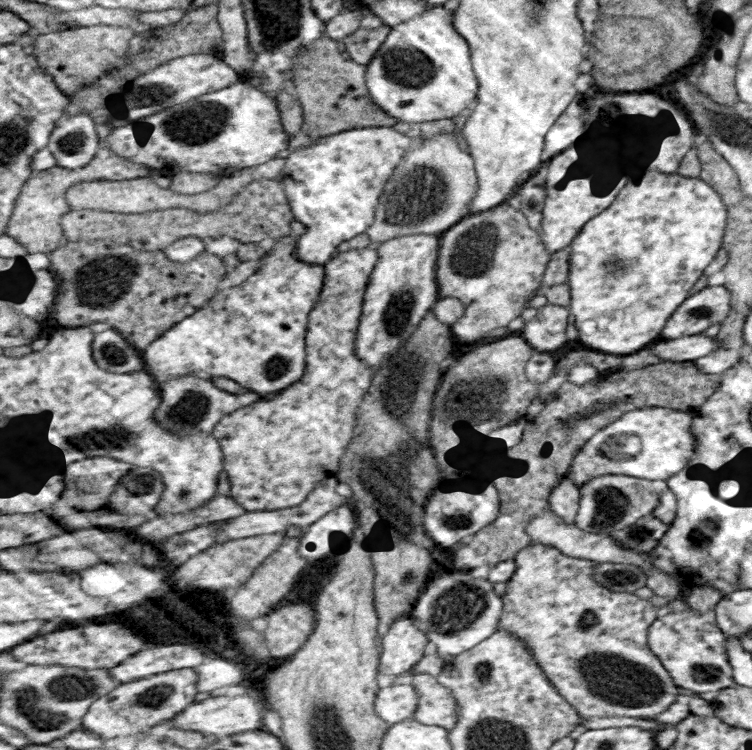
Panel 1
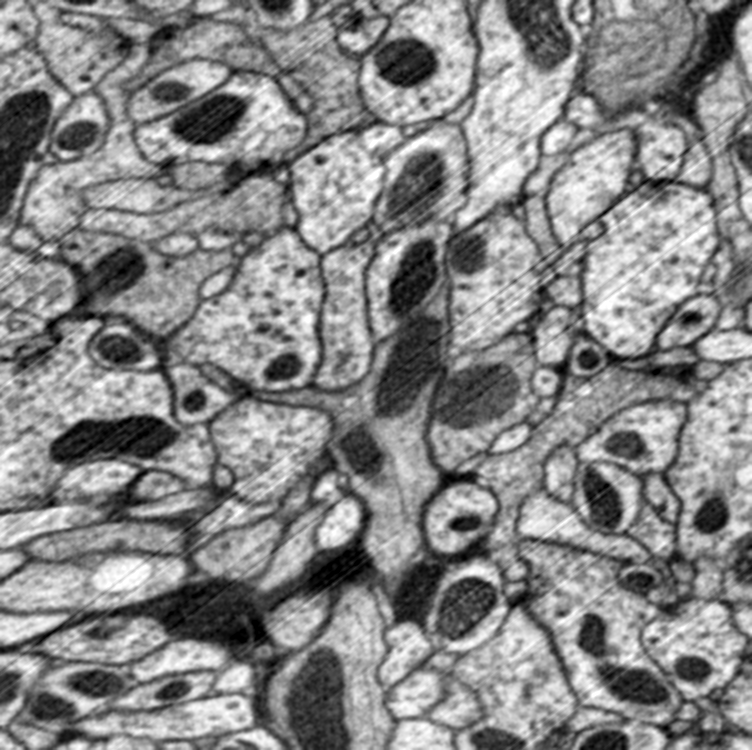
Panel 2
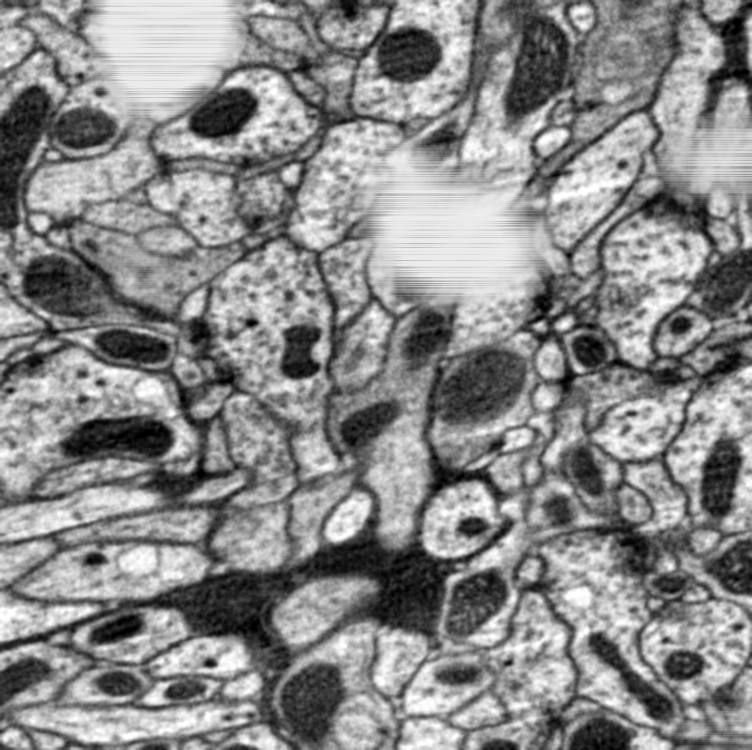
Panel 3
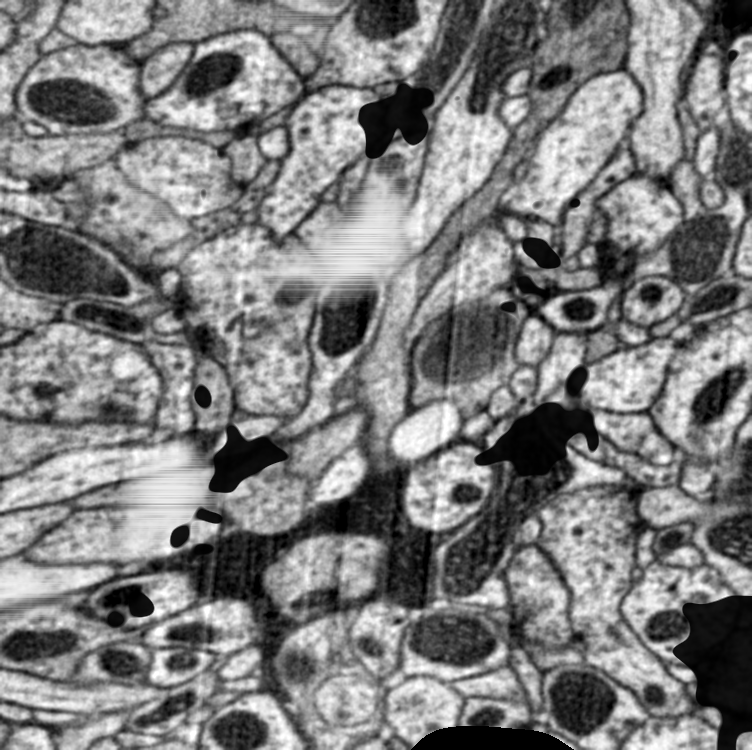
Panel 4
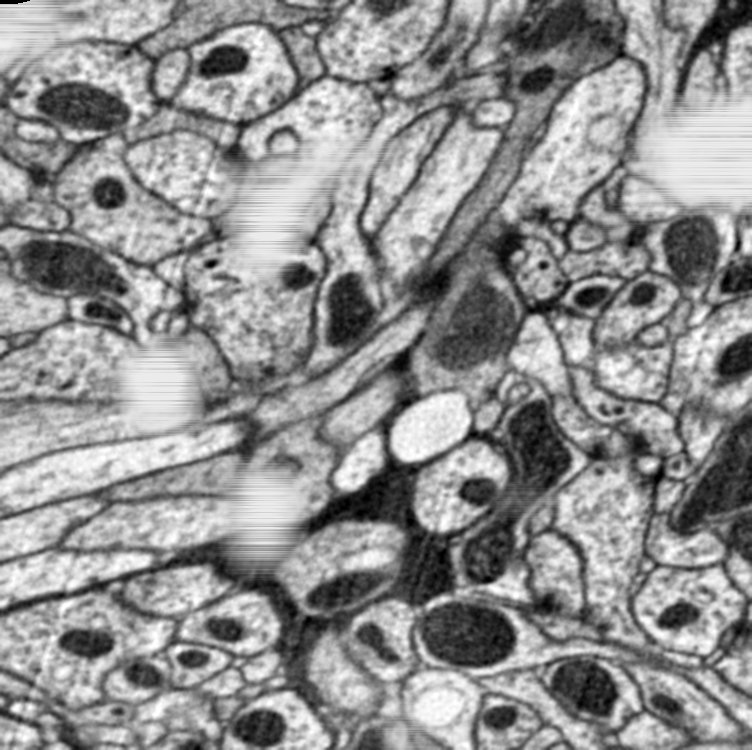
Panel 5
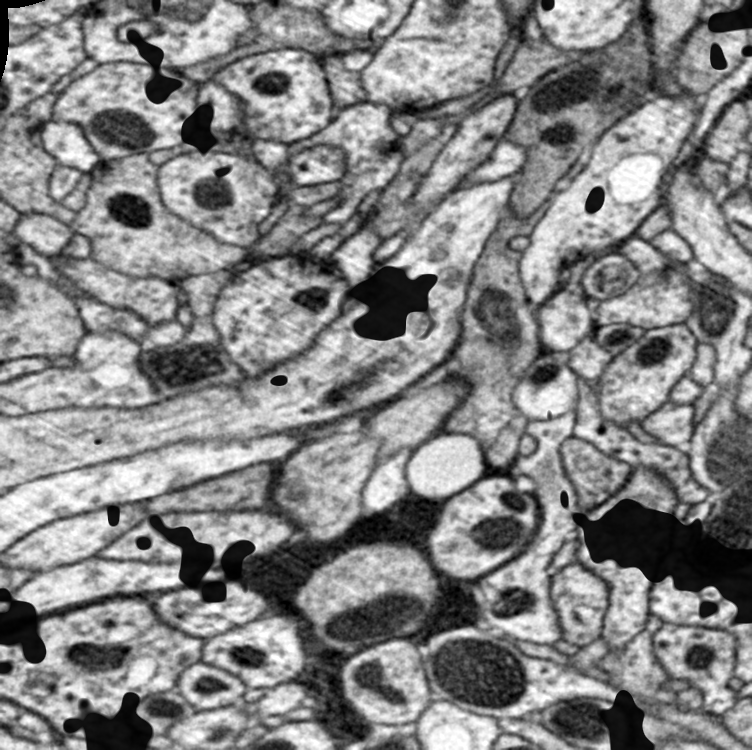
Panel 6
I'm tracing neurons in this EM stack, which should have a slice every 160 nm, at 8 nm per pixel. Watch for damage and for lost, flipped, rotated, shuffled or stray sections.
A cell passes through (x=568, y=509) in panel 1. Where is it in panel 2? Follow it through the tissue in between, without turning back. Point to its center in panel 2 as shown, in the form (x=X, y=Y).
(x=560, y=468)

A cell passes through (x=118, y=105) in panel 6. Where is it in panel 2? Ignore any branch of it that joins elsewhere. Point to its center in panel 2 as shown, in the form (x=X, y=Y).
(x=82, y=131)

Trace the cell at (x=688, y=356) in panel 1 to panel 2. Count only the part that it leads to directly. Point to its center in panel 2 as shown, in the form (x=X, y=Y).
(x=715, y=346)

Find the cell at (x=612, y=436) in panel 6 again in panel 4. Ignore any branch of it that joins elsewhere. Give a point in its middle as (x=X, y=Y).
(x=635, y=433)

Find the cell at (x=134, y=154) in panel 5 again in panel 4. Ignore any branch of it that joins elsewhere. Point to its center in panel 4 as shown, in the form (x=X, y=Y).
(x=195, y=180)

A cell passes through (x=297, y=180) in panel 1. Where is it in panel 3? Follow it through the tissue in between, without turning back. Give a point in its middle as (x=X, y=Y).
(x=340, y=186)

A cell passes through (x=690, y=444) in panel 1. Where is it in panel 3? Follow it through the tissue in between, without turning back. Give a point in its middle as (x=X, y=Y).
(x=638, y=430)

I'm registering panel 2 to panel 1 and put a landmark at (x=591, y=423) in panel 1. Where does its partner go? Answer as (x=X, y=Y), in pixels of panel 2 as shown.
(x=591, y=423)

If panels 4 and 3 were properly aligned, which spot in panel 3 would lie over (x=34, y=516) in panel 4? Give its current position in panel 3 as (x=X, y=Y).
(x=50, y=540)

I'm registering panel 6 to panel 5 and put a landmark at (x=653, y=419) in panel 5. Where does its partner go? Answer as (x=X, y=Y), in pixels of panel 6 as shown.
(x=668, y=466)

